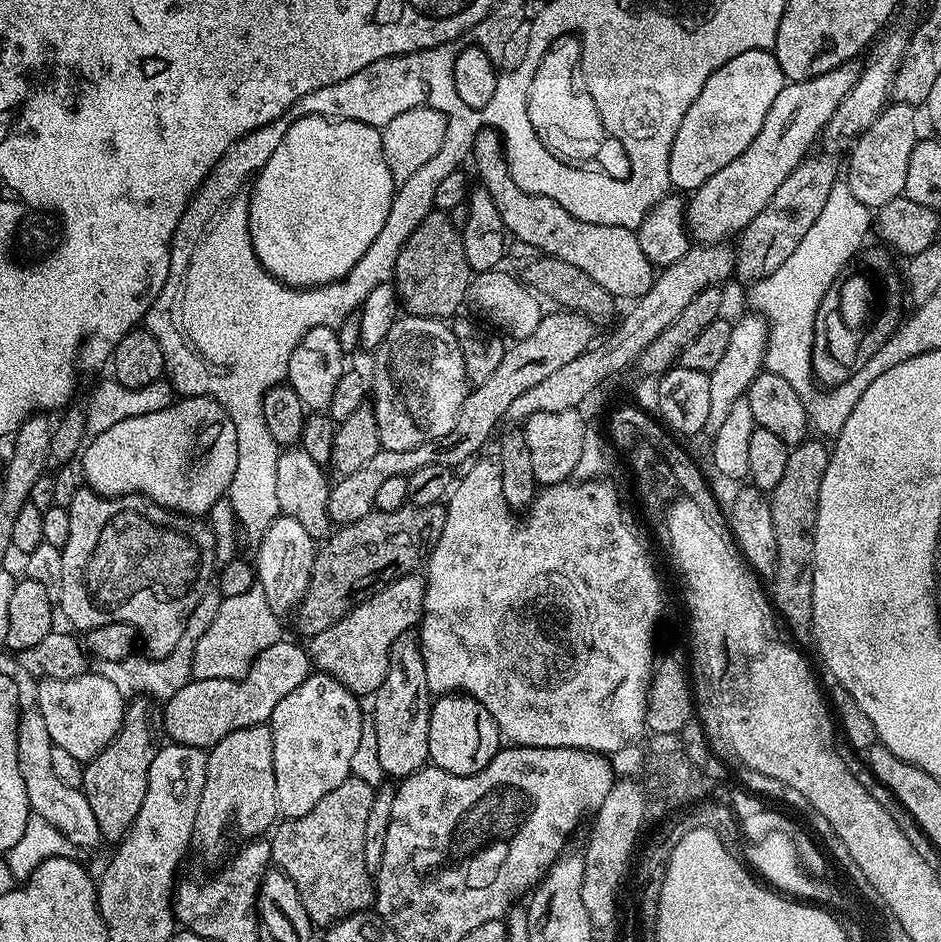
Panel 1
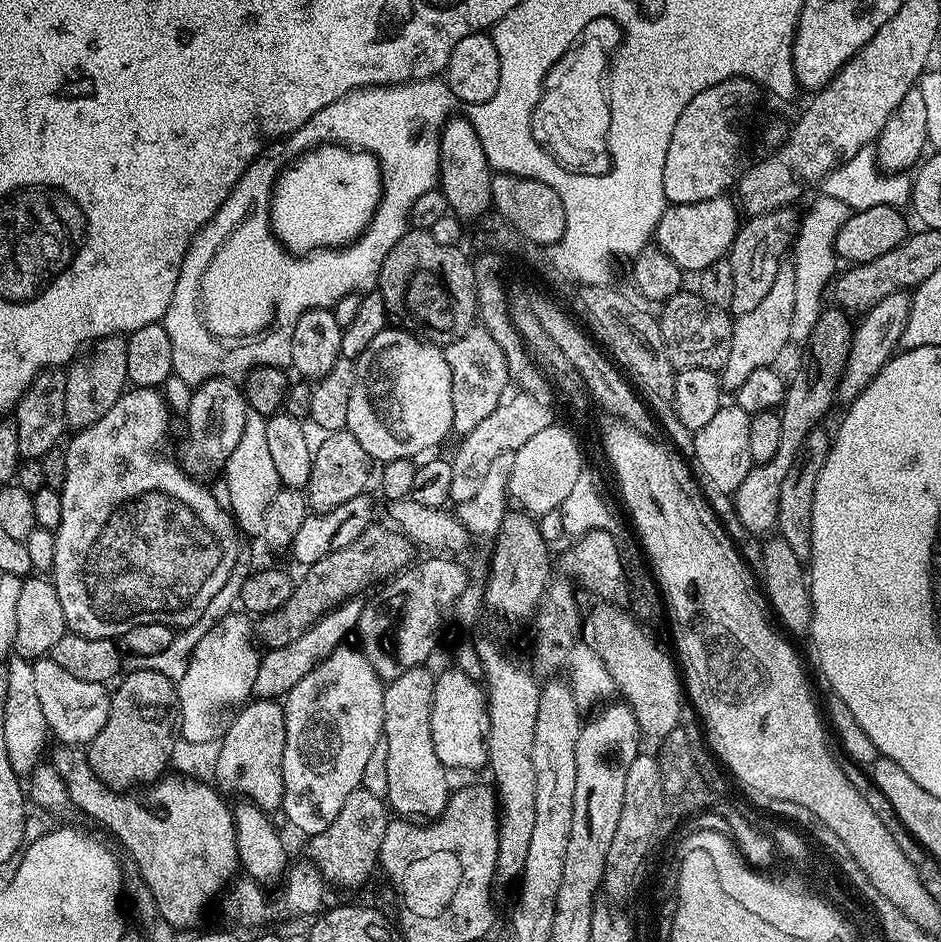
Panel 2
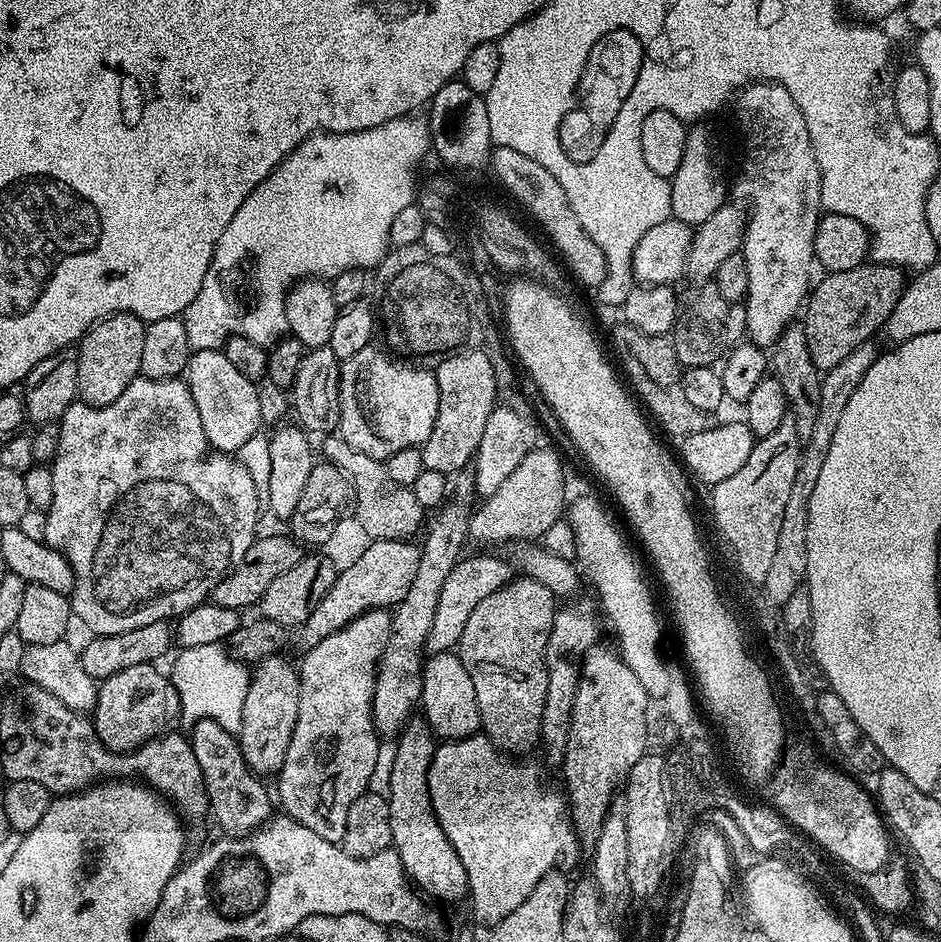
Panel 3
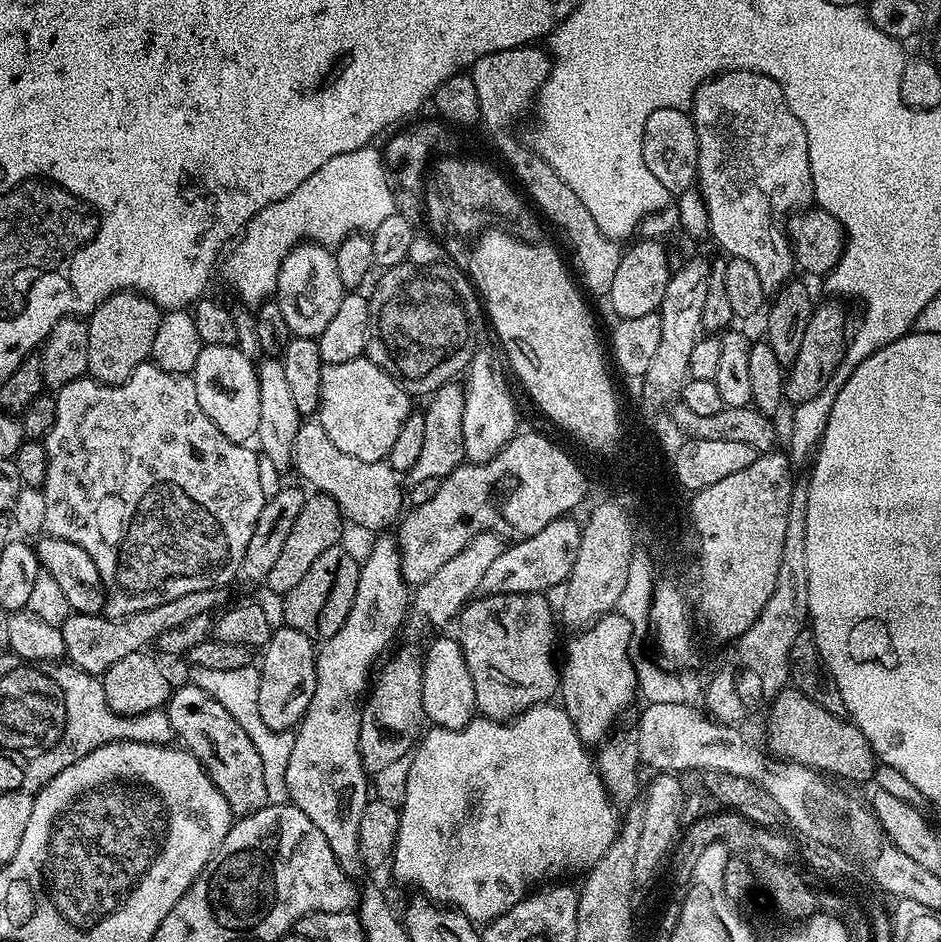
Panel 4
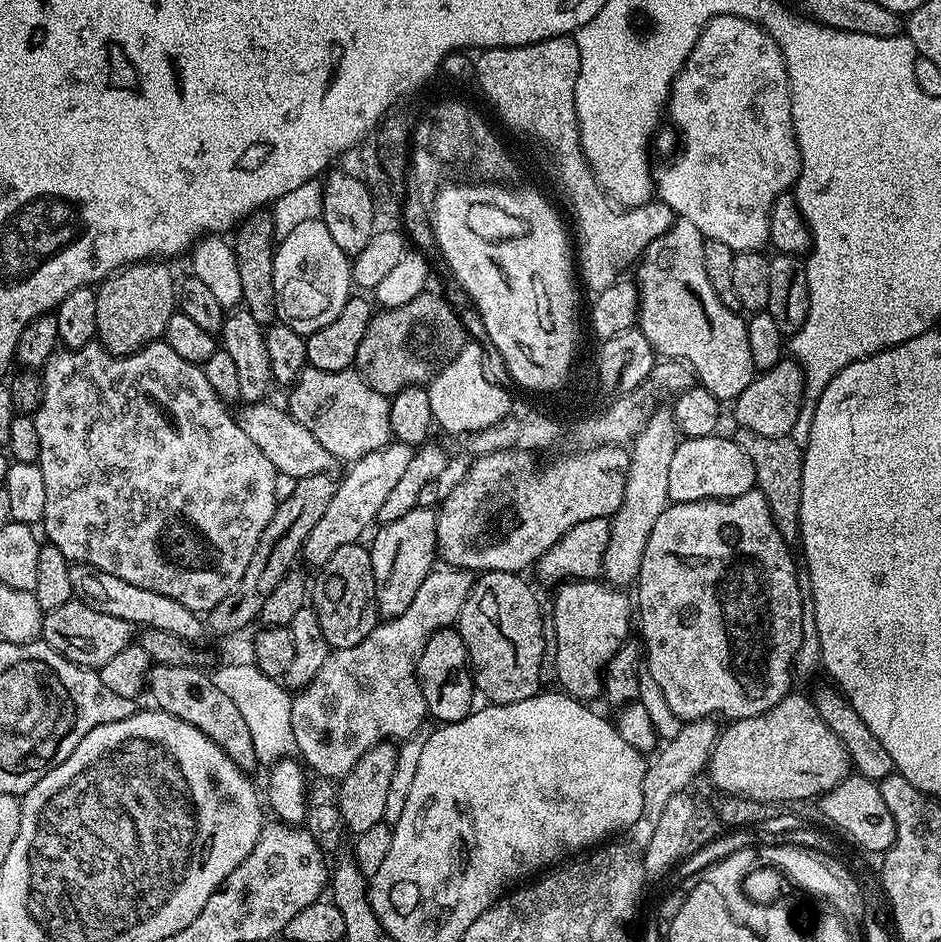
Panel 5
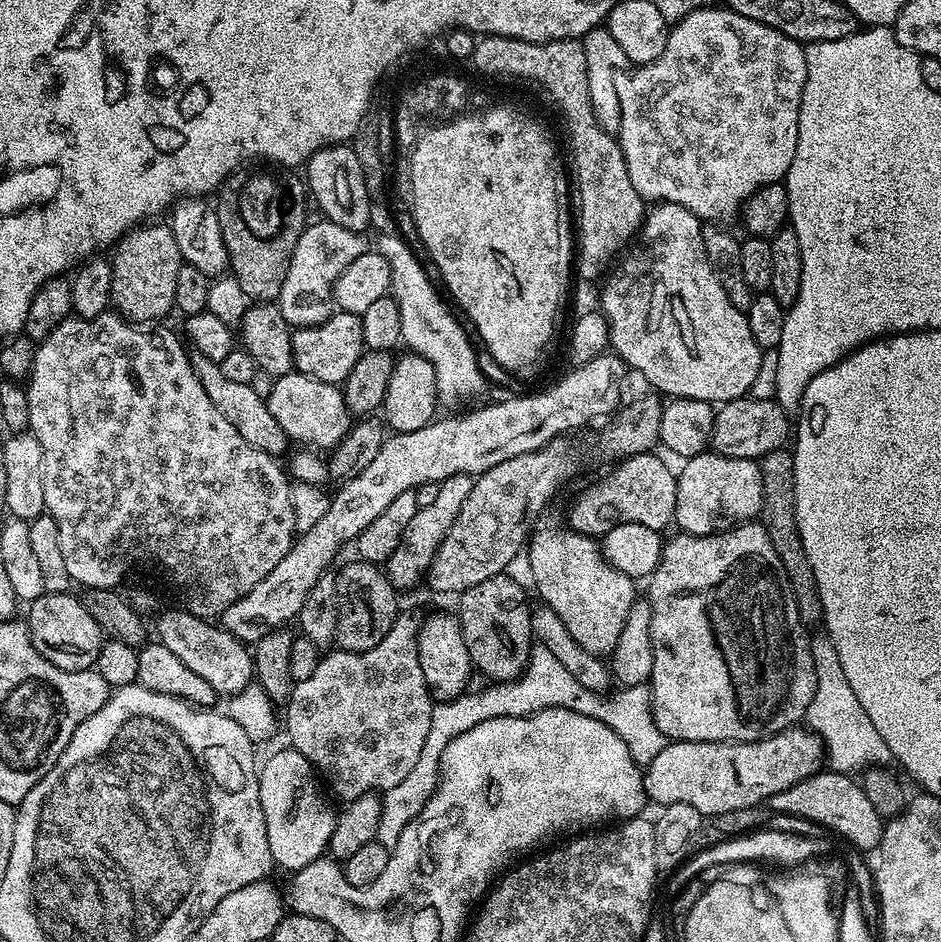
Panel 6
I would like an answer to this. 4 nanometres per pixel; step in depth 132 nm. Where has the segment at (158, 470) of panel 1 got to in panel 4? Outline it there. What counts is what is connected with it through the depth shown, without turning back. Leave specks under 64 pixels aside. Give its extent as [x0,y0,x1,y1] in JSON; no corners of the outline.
[190,344,258,444]

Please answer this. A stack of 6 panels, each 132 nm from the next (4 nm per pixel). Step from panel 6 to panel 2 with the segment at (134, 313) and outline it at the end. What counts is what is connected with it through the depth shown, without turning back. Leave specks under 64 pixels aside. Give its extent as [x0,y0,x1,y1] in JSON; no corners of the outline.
[64,335,129,430]

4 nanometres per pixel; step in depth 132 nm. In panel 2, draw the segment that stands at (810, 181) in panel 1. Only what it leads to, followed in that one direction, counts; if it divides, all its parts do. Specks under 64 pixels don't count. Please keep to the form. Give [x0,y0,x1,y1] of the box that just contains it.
[727,207,800,317]

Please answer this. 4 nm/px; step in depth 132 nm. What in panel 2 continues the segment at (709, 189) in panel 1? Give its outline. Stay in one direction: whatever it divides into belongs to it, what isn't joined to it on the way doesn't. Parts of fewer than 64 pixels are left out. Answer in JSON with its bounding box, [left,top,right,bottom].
[654,195,742,274]

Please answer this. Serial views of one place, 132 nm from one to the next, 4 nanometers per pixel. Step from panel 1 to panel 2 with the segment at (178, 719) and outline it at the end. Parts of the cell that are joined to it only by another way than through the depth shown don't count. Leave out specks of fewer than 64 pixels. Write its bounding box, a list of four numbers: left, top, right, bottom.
[254,599,364,698]

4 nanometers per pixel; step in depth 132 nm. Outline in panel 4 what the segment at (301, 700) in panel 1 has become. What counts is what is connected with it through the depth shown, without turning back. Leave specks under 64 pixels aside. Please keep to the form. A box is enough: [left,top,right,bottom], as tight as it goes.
[286,534,410,877]

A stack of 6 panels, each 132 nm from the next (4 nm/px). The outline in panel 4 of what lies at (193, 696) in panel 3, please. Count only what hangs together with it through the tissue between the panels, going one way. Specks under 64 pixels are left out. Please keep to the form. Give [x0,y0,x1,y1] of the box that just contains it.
[191,666,295,804]

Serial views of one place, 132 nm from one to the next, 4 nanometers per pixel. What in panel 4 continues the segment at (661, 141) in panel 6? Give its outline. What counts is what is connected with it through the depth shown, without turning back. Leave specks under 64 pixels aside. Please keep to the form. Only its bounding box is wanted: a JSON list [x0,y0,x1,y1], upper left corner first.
[690,72,813,294]

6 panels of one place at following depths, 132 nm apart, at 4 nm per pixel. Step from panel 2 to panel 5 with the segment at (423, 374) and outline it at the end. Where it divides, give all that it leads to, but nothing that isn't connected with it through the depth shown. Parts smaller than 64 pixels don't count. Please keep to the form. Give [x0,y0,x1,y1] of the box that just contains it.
[286,368,390,462]

